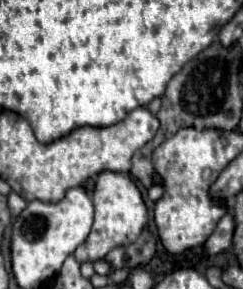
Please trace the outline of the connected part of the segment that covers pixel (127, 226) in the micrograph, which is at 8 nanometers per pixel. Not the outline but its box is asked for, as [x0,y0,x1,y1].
[75,171,147,263]

